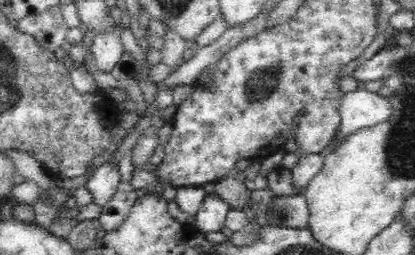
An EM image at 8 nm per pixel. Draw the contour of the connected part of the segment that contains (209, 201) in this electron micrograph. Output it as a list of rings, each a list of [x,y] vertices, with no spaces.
[[[217,192],[207,193],[197,212],[193,214],[195,221],[192,230],[198,234],[219,231],[229,209],[230,206]]]

